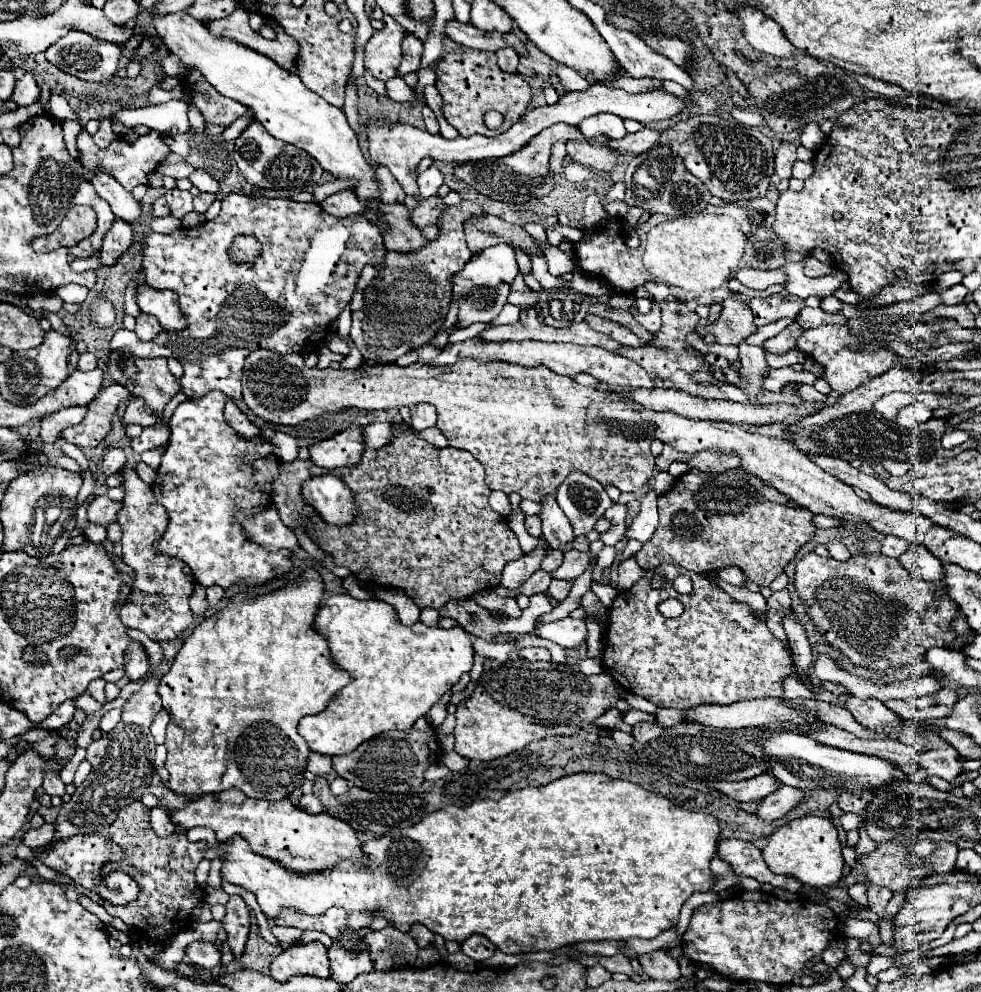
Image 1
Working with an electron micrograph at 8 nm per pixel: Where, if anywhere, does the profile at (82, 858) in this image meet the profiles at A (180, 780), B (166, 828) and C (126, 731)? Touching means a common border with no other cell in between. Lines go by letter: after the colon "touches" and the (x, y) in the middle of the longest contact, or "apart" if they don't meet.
A: apart
B: apart
C: touches (81, 834)

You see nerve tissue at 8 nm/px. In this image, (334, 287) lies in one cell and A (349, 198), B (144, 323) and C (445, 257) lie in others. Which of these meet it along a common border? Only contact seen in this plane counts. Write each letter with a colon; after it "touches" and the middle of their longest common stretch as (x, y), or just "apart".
A: touches (336, 215)
B: touches (145, 341)
C: touches (384, 259)

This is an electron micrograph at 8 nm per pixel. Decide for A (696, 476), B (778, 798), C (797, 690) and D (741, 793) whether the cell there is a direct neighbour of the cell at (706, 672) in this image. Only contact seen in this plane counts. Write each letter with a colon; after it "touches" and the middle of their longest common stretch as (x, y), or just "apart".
A: touches (678, 564)
B: apart
C: touches (783, 684)
D: apart

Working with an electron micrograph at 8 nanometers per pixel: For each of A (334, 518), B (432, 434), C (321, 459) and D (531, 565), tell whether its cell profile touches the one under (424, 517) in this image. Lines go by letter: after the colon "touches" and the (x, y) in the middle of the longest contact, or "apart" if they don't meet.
A: touches (315, 509)
B: touches (425, 440)
C: touches (353, 464)
D: touches (505, 566)

